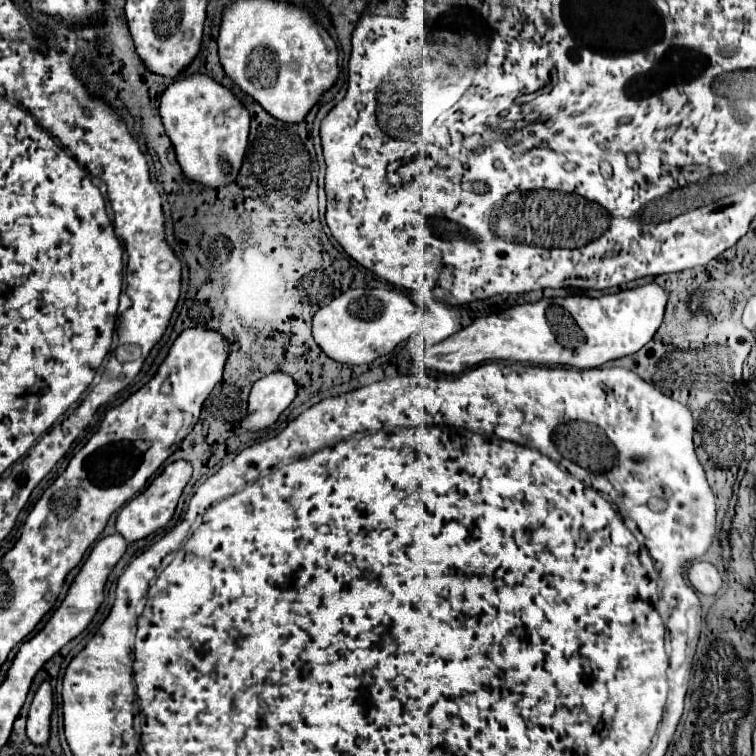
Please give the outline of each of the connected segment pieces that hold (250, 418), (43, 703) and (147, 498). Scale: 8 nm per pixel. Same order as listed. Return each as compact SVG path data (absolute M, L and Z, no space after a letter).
M273 373L259 379L249 393L247 415L241 421L241 427L247 431L263 431L271 427L279 415L295 399L297 385L285 373Z
M41 683L39 691L33 697L29 717L27 717L27 739L43 747L49 741L49 725L51 725L51 711L53 711L53 691L49 683Z
M175 461L175 463L169 463L153 481L147 489L143 489L137 497L133 497L123 509L121 513L117 515L117 521L115 521L115 529L119 535L123 535L123 539L127 543L133 543L133 541L139 541L139 539L145 539L149 533L165 527L173 513L175 513L175 507L177 507L177 501L183 493L183 487L187 485L187 481L191 479L191 473L193 473L193 467L189 461Z

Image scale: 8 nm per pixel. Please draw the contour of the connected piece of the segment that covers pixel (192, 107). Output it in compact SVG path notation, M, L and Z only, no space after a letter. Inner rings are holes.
M181 75L163 93L159 109L165 133L189 181L219 189L237 179L249 141L249 113L229 89L205 75Z

